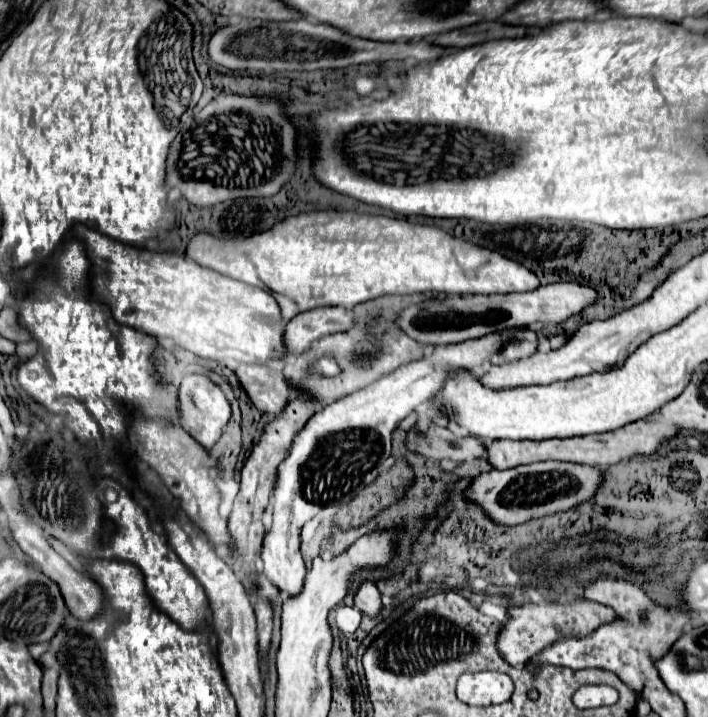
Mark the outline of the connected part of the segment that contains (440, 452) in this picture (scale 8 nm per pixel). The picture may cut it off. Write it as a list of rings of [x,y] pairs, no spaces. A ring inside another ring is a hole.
[[[421,415],[417,427],[409,431],[407,445],[411,451],[419,451],[435,461],[449,457],[463,463],[475,457],[485,457],[485,447],[475,437],[455,437],[447,427],[437,425],[427,415]]]

